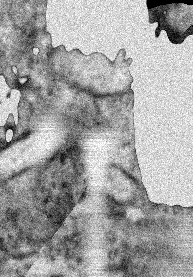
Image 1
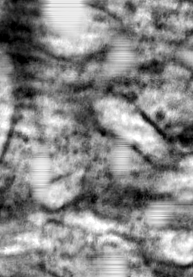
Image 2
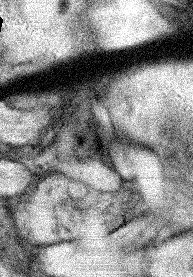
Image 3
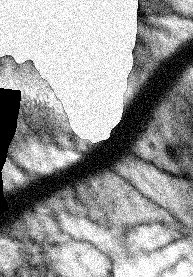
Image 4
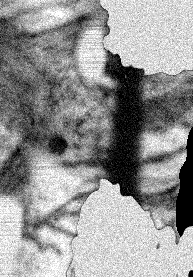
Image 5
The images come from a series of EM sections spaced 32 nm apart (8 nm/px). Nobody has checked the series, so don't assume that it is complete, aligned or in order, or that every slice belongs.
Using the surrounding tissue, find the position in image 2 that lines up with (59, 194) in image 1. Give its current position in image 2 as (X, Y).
(98, 168)

